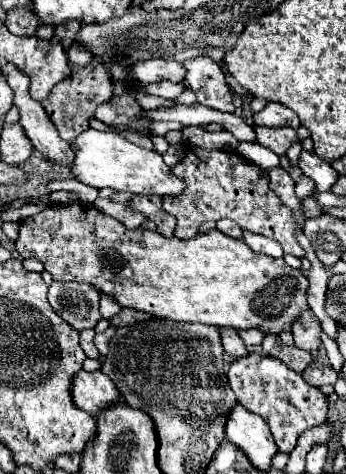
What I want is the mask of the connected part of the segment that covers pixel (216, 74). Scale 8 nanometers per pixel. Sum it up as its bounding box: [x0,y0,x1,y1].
[185,56,233,112]

